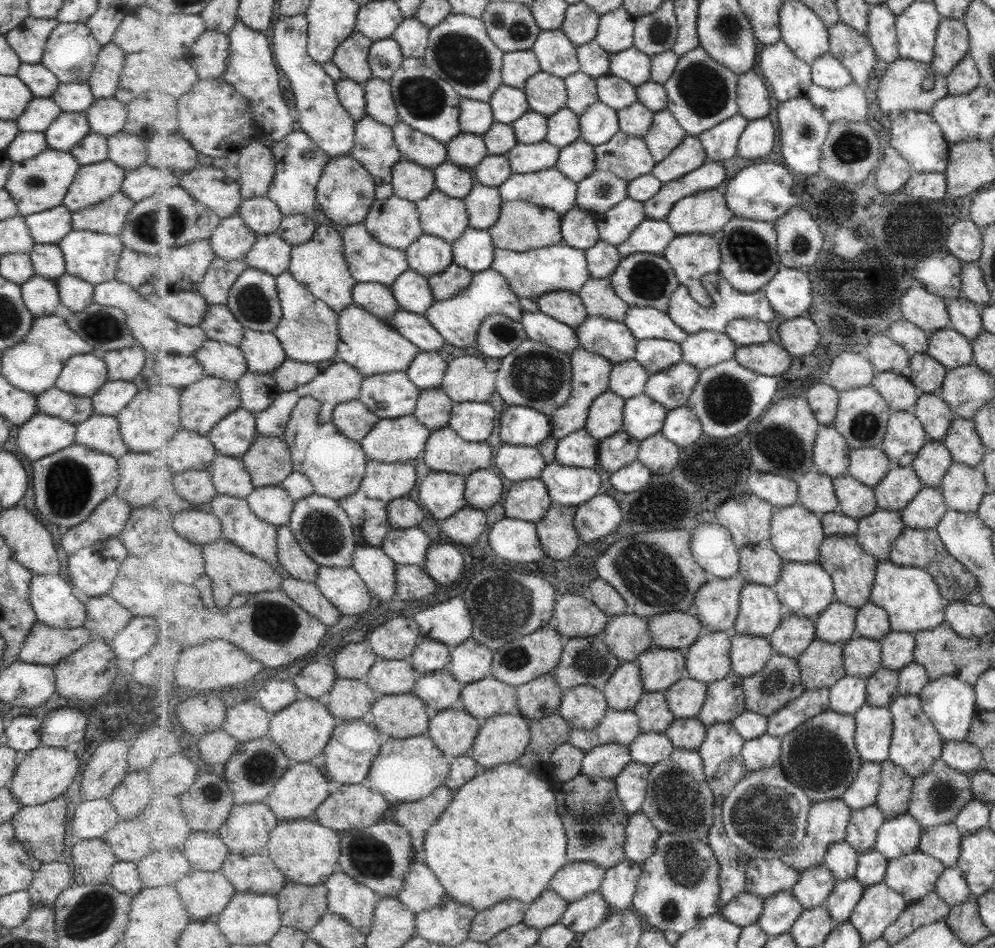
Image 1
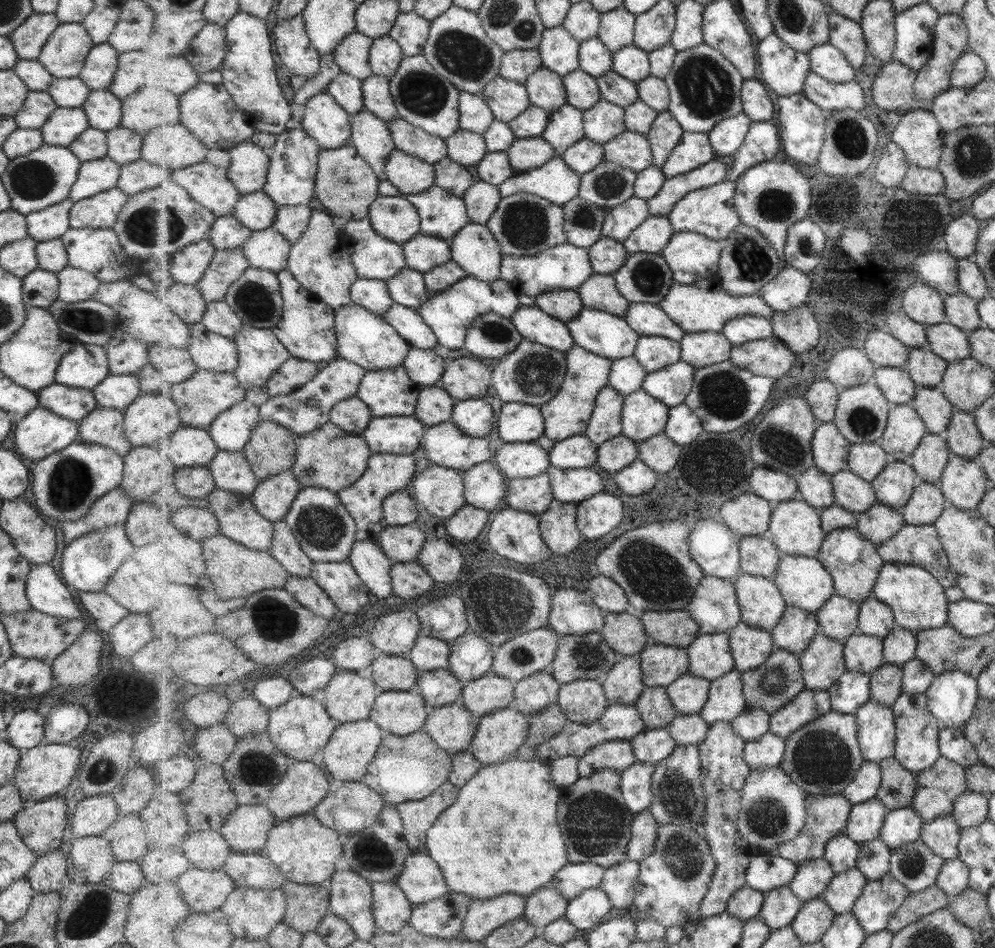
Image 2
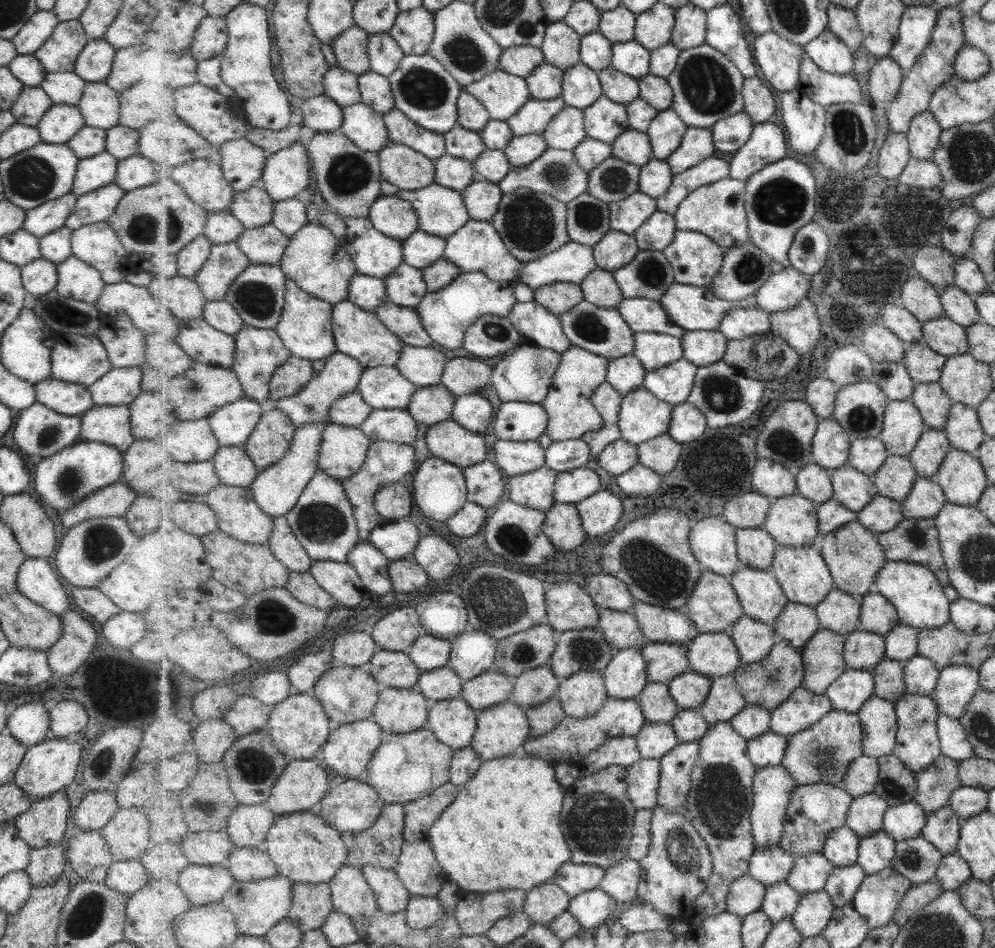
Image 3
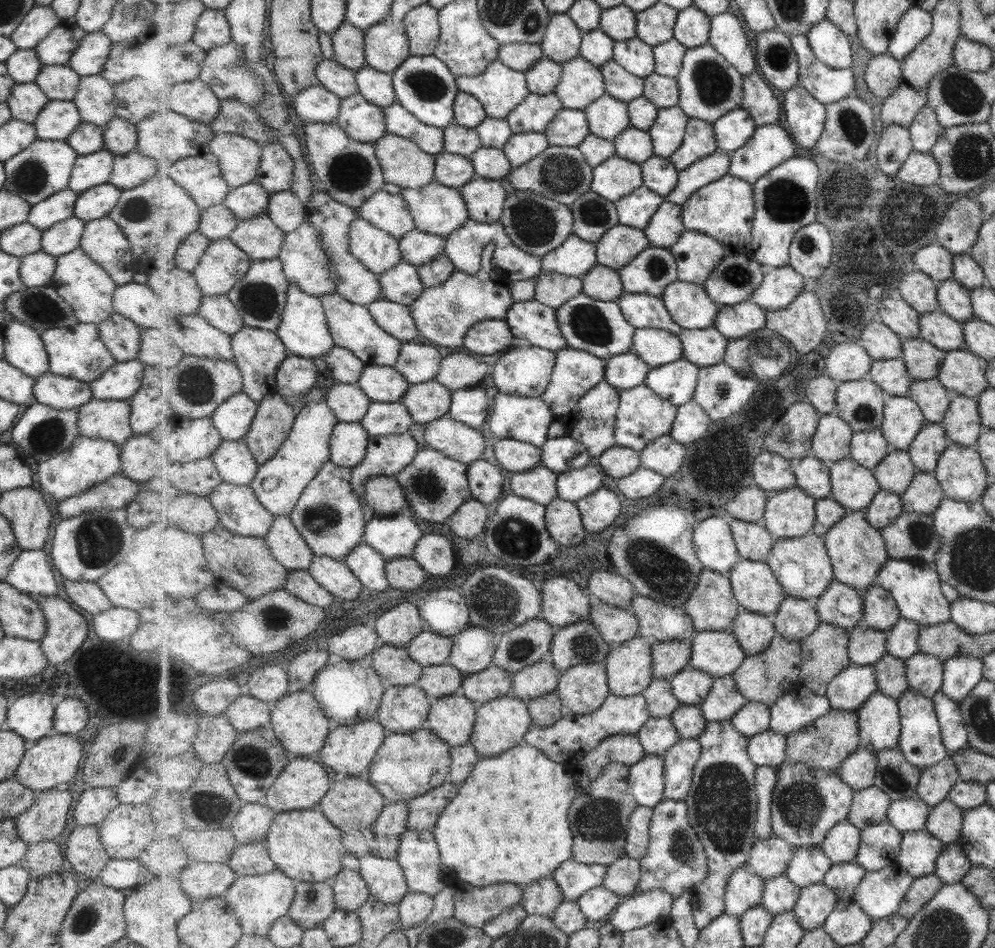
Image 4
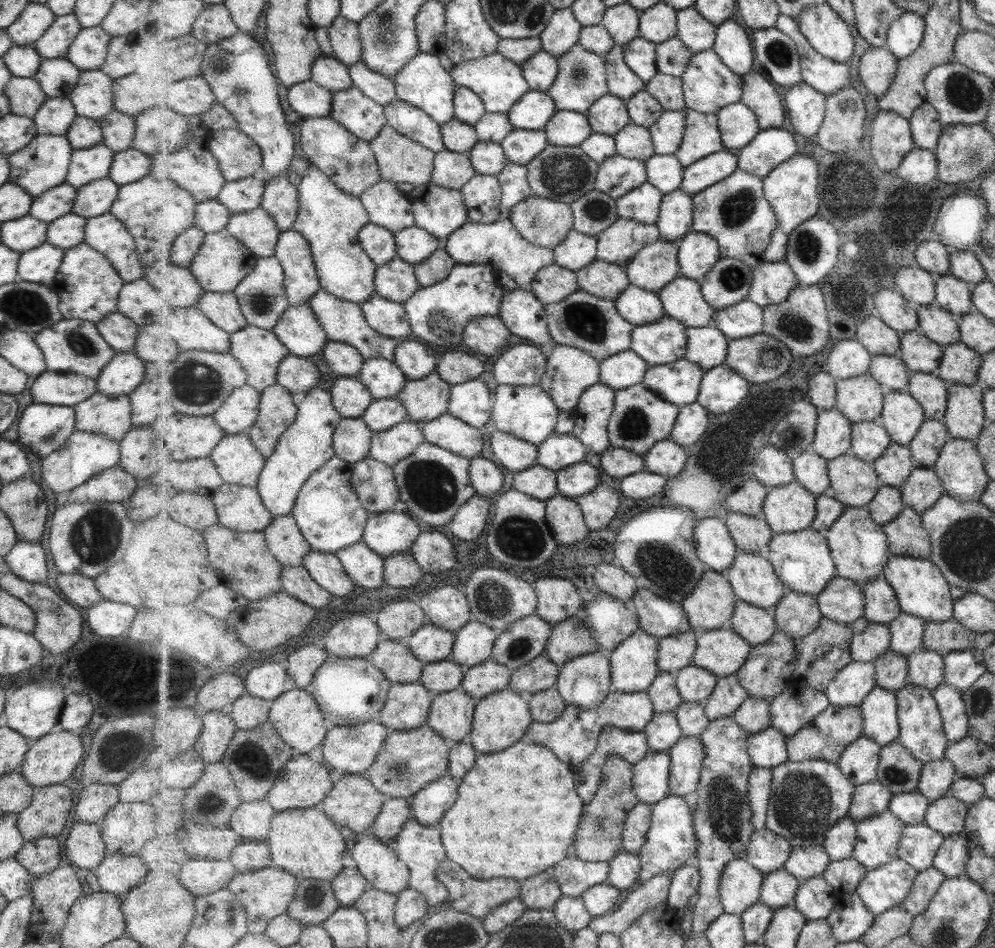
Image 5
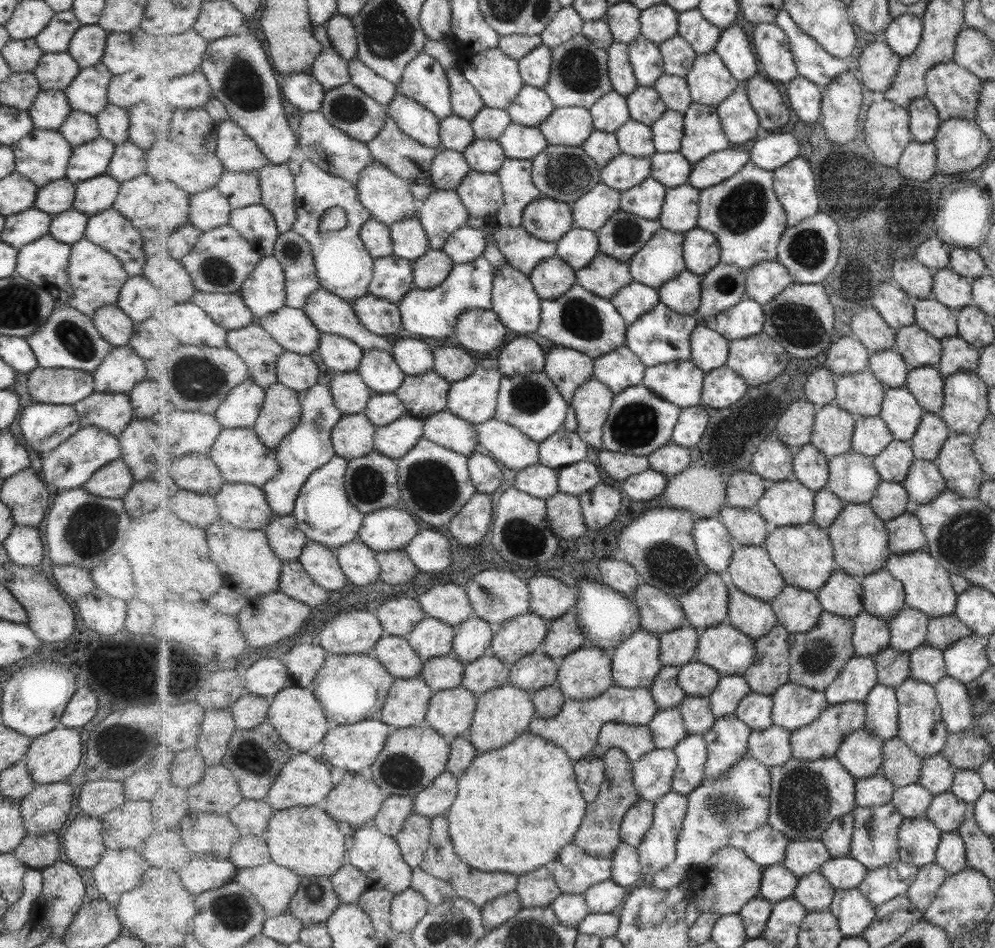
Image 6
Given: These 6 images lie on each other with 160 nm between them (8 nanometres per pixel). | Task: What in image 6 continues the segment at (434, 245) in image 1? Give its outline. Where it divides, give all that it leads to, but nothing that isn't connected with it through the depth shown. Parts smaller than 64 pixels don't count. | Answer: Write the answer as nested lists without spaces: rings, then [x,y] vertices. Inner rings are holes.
[[[418,214],[400,220],[390,228],[396,256],[415,262],[430,250],[428,234]]]

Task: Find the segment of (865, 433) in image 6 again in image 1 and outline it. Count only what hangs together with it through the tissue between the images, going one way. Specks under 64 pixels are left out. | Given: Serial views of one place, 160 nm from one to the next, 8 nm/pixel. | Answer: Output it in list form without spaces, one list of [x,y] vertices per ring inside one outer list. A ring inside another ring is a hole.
[[[877,447],[852,449],[848,474],[875,490],[895,464]]]

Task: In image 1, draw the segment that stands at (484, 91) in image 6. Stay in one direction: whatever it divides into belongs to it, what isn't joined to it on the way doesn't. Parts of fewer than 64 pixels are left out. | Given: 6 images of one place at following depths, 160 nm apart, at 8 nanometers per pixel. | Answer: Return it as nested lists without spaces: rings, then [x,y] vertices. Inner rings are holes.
[[[505,83],[493,93],[490,103],[496,122],[505,124],[515,123],[531,110],[524,89],[515,88]]]

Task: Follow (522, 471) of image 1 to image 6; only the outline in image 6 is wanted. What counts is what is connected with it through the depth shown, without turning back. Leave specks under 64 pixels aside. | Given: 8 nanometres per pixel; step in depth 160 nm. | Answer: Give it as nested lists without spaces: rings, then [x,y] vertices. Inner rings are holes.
[[[495,418],[476,425],[480,449],[500,460],[508,468],[523,470],[540,462],[540,443],[521,429]]]

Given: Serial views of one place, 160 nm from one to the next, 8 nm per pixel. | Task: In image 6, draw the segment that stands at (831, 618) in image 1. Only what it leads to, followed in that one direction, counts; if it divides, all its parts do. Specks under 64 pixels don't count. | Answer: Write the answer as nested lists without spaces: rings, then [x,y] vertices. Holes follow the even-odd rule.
[[[837,570],[823,588],[816,591],[827,612],[853,619],[865,612],[862,578]]]

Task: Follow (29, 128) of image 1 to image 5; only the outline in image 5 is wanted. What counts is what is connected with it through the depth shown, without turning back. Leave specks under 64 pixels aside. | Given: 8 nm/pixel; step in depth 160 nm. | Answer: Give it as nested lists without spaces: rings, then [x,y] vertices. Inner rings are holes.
[[[12,76],[5,85],[3,95],[9,103],[10,113],[32,119],[46,99],[46,94],[33,78]]]

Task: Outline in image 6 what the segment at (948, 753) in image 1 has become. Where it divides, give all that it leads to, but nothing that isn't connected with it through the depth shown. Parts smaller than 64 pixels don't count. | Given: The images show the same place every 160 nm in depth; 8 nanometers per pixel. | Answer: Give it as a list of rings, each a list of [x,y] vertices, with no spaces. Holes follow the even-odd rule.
[[[947,675],[935,687],[949,733],[970,728],[973,721],[973,704],[965,684]]]

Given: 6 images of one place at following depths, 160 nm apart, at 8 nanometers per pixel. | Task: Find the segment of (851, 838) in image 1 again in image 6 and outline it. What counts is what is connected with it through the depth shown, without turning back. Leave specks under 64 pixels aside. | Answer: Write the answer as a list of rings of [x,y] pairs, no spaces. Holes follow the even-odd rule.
[[[881,773],[856,782],[856,801],[858,806],[871,808],[892,802],[896,786]]]

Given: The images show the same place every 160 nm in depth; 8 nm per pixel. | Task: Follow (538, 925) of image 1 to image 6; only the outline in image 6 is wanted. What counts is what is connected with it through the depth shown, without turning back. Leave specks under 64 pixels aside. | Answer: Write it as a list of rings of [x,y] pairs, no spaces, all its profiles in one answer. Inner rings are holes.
[[[547,866],[520,876],[516,891],[520,894],[525,907],[547,907],[561,896],[562,890],[556,876]]]

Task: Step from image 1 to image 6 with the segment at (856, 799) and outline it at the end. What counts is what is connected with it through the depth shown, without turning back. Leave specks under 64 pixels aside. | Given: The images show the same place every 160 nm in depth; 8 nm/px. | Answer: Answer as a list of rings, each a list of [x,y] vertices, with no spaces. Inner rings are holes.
[[[863,728],[853,732],[837,752],[837,760],[853,777],[867,779],[881,773],[886,742]]]

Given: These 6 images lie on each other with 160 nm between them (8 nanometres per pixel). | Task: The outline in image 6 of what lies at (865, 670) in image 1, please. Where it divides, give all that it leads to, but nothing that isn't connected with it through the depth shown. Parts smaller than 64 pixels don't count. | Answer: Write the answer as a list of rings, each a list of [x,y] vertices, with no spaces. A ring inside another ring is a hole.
[[[867,612],[853,619],[856,631],[852,641],[858,656],[873,657],[890,646],[892,631],[887,619]]]

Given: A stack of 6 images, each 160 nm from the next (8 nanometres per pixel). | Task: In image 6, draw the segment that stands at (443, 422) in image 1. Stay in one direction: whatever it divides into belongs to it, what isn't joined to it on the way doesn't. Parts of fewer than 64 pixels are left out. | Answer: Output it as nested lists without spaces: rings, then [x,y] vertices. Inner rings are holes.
[[[432,370],[423,375],[407,375],[395,393],[409,410],[408,414],[426,418],[448,408],[451,387],[451,383]]]

